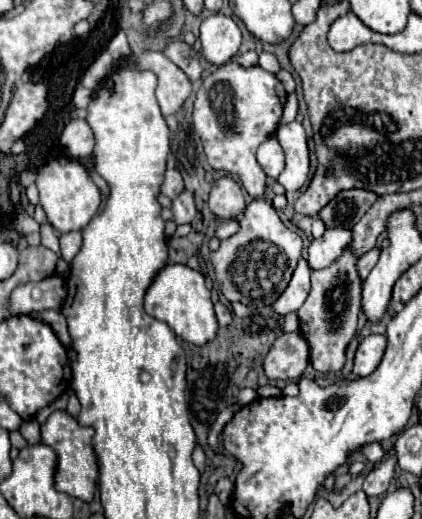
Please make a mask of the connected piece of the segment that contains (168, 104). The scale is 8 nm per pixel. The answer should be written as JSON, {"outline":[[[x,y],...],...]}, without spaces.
{"outline":[[[144,51],[138,55],[138,63],[158,75],[158,105],[162,115],[176,113],[192,93],[186,73],[160,51]]]}

